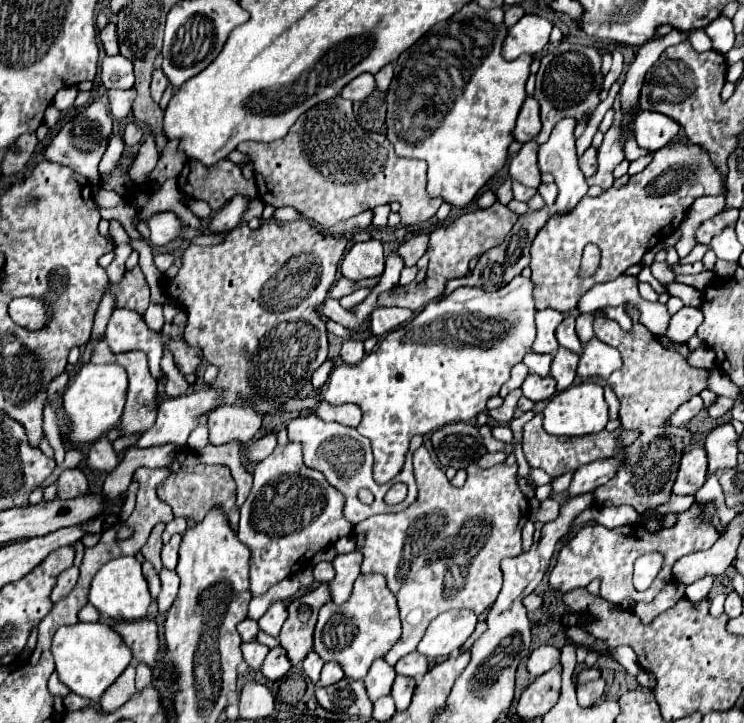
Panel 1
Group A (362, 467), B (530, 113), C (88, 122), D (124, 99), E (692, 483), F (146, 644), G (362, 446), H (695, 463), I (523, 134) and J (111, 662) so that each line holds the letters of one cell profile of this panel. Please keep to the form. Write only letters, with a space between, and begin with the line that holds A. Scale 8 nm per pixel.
A G
B I
C
D
E H
F
J

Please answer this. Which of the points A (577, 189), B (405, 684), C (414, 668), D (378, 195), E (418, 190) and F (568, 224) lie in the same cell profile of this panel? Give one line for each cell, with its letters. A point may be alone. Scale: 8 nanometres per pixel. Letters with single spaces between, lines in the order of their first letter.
A
B
C
D E
F

